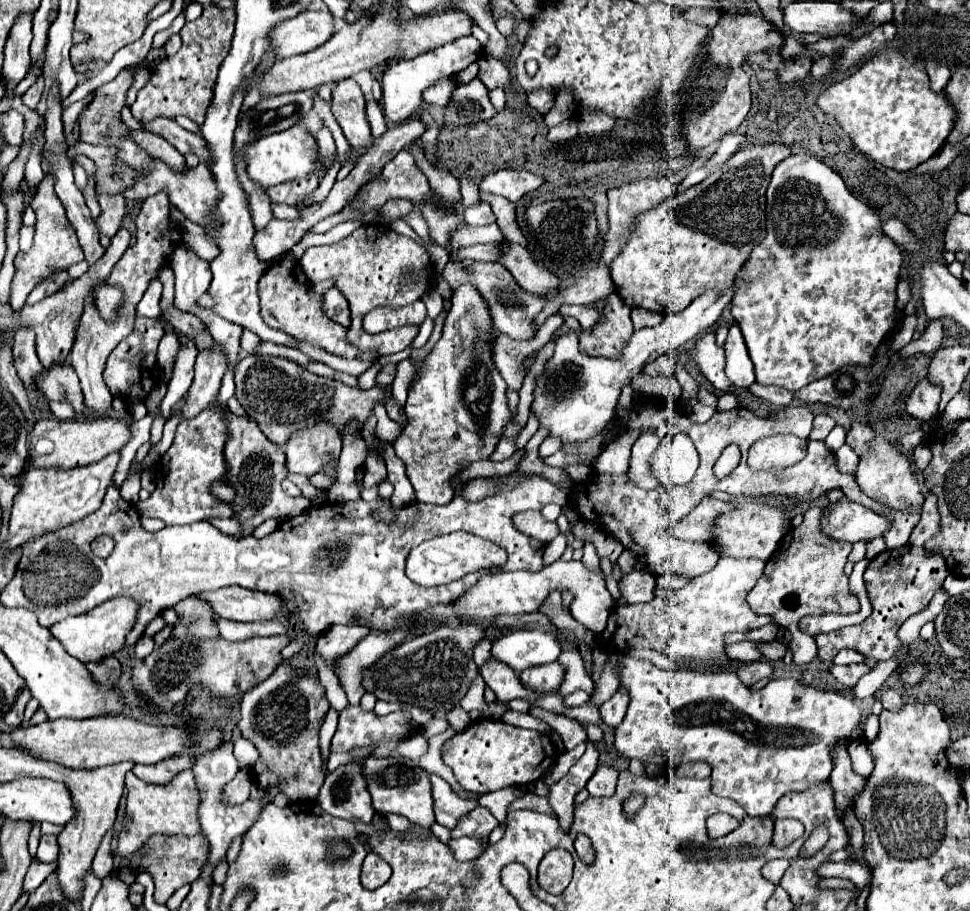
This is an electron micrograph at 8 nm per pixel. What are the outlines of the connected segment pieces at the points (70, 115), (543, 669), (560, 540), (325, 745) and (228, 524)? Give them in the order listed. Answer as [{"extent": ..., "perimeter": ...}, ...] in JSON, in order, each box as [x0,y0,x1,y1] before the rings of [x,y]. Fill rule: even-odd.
[{"extent":[62,98,86,136],"perimeter":[[[86,98],[80,100],[80,102],[74,102],[70,104],[68,108],[62,110],[62,124],[64,124],[64,136],[70,136],[70,130],[74,128],[74,122],[78,118],[78,114],[82,112],[82,108],[86,106]]]},{"extent":[518,662,564,690],"perimeter":[[[552,662],[548,666],[536,666],[532,670],[524,670],[518,678],[524,686],[536,688],[536,690],[554,690],[560,684],[560,678],[564,676],[564,670],[560,670],[558,662]]]},{"extent":[544,532,568,564],"perimeter":[[[560,532],[552,542],[548,542],[546,544],[546,550],[544,550],[544,564],[556,562],[562,556],[566,544],[568,544],[568,536],[564,532]]]},{"extent":[320,708,338,764],"perimeter":[[[334,708],[328,710],[326,718],[324,718],[324,724],[320,728],[320,748],[322,748],[322,758],[324,758],[324,764],[326,764],[326,758],[330,754],[330,740],[336,732],[336,726],[338,726],[338,712]]]},{"extent":[210,518,242,536],"perimeter":[[[230,518],[230,520],[210,520],[218,530],[222,530],[224,534],[232,534],[232,536],[240,536],[242,534],[242,526],[236,518]]]}]

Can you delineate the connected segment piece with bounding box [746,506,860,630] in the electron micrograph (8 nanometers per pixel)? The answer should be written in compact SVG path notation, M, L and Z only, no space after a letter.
M812 506L806 510L804 522L784 534L778 550L766 562L764 574L746 596L748 606L756 614L772 616L782 628L798 628L798 620L802 616L854 614L860 610L858 598L848 590L848 576L844 574L844 564L852 544L822 534L820 522L824 512L826 508L822 506Z

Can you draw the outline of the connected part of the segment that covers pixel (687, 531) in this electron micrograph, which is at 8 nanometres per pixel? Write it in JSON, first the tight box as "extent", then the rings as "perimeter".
{"extent":[672,499,734,542],"perimeter":[[[703,499],[691,512],[672,526],[672,534],[678,540],[690,540],[690,542],[708,542],[708,534],[712,528],[712,522],[720,514],[730,512],[734,506],[723,501],[706,501]]]}

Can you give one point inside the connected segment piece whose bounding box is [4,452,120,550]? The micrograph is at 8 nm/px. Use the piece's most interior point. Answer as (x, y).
(50, 499)

